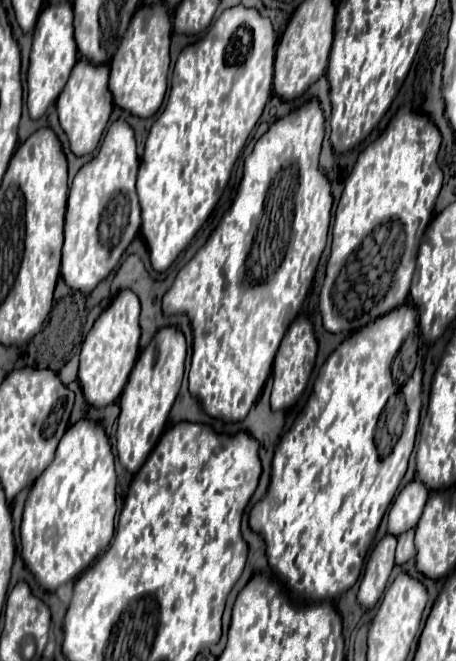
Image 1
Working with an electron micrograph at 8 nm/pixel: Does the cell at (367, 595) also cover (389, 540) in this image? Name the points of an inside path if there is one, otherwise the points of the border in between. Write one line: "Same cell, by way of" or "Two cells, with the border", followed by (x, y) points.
Same cell, by way of (373, 565)

